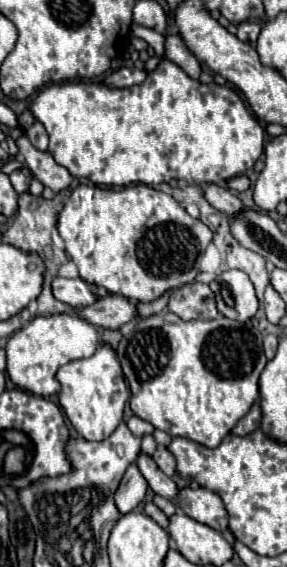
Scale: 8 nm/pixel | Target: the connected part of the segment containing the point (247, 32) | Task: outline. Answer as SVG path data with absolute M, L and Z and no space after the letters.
M246 21L246 23L240 23L238 25L238 31L236 31L236 37L244 43L250 43L252 47L256 47L256 39L262 31L262 23L260 21Z

